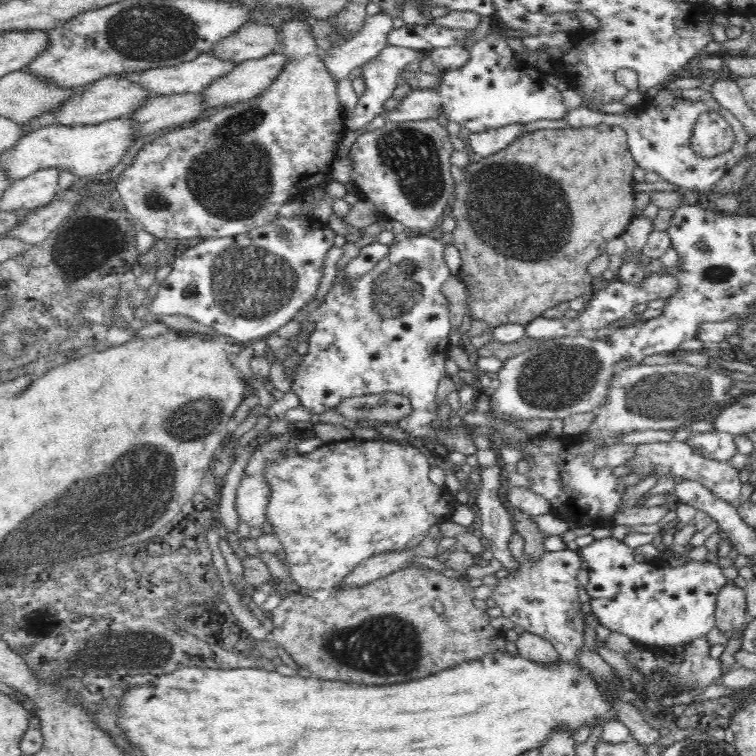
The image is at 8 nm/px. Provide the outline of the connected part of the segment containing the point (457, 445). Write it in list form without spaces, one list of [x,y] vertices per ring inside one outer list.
[[[426,234],[393,243],[389,245],[388,256],[382,258],[372,272],[333,283],[325,301],[309,312],[305,323],[309,322],[314,329],[310,330],[308,350],[297,368],[291,391],[298,395],[300,404],[314,417],[334,408],[345,398],[394,392],[408,397],[413,406],[412,414],[397,423],[404,432],[427,442],[438,442],[450,452],[462,452],[466,456],[476,454],[477,448],[467,427],[450,426],[448,429],[449,425],[445,424],[436,429],[431,426],[439,413],[436,389],[446,375],[444,361],[454,344],[449,302],[441,291],[444,282],[452,275],[444,261],[444,246],[440,239]]]

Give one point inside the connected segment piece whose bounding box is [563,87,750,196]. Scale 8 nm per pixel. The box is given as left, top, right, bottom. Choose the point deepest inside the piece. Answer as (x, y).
(659, 132)

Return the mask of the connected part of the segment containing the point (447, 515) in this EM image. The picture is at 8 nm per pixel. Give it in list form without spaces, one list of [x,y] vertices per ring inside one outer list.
[[[344,439],[343,441],[330,441],[323,443],[320,448],[316,448],[312,452],[299,453],[298,451],[288,450],[285,457],[270,463],[263,472],[264,480],[269,486],[269,501],[266,507],[266,520],[273,526],[273,534],[278,537],[280,544],[283,546],[281,557],[285,566],[290,572],[295,589],[308,588],[308,590],[336,590],[341,582],[352,572],[352,566],[360,564],[366,558],[372,558],[376,554],[382,552],[390,552],[390,550],[412,550],[428,536],[428,530],[434,524],[442,524],[446,520],[452,518],[454,506],[456,506],[456,498],[447,490],[445,485],[440,487],[431,482],[429,477],[430,464],[428,458],[420,452],[413,444],[406,443],[401,445],[394,440],[361,440],[361,439]]]

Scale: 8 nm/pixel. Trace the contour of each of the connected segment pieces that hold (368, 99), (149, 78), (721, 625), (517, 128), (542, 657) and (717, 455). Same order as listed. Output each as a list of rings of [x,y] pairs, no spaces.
[[[388,44],[385,48],[380,50],[380,54],[368,60],[361,68],[360,78],[363,80],[363,91],[358,95],[358,101],[353,109],[345,112],[346,118],[345,126],[347,126],[350,135],[358,131],[362,127],[366,127],[376,116],[384,115],[386,110],[384,104],[386,100],[390,100],[394,96],[394,89],[397,87],[396,78],[400,70],[412,62],[420,62],[424,56],[428,55],[427,51],[415,51],[406,47],[397,47]]]
[[[203,53],[194,60],[176,64],[176,66],[162,66],[162,68],[150,68],[150,70],[128,72],[128,74],[124,72],[122,76],[118,77],[126,77],[126,79],[146,87],[148,92],[156,95],[200,93],[204,88],[208,88],[214,80],[218,80],[218,78],[226,76],[228,72],[232,72],[236,66],[238,66],[238,63],[234,60],[220,59],[216,55]]]
[[[729,581],[719,591],[717,596],[717,606],[715,608],[715,626],[720,629],[722,633],[728,638],[732,632],[736,632],[740,629],[744,629],[743,636],[746,630],[746,626],[749,623],[747,617],[747,601],[746,593],[734,582]]]
[[[512,124],[503,128],[471,133],[468,136],[468,145],[474,154],[483,158],[491,157],[513,144],[513,141],[520,136],[522,128],[520,124]]]
[[[524,632],[524,634],[518,636],[518,640],[515,643],[521,658],[526,658],[543,666],[562,662],[562,658],[558,655],[555,647],[548,640],[536,634]]]
[[[714,429],[713,432],[704,433],[692,431],[690,437],[684,442],[704,458],[727,461],[738,453],[734,438],[733,434]]]

